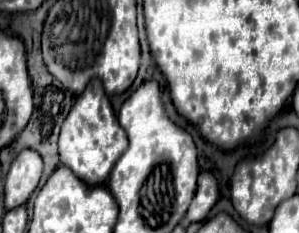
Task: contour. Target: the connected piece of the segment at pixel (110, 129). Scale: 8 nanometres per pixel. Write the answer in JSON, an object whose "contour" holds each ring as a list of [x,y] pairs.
{"contour":[[[93,79],[87,85],[87,89],[77,97],[73,109],[69,111],[61,127],[61,135],[59,135],[61,163],[69,167],[89,187],[95,187],[107,181],[115,161],[121,157],[125,149],[127,149],[127,135],[113,113],[103,83],[99,79]]]}

